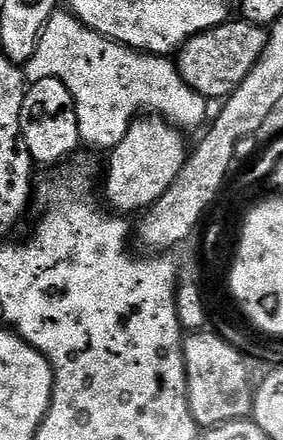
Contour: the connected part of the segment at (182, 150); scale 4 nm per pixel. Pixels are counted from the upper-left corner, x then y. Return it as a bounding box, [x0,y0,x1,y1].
[104,117,188,212]

